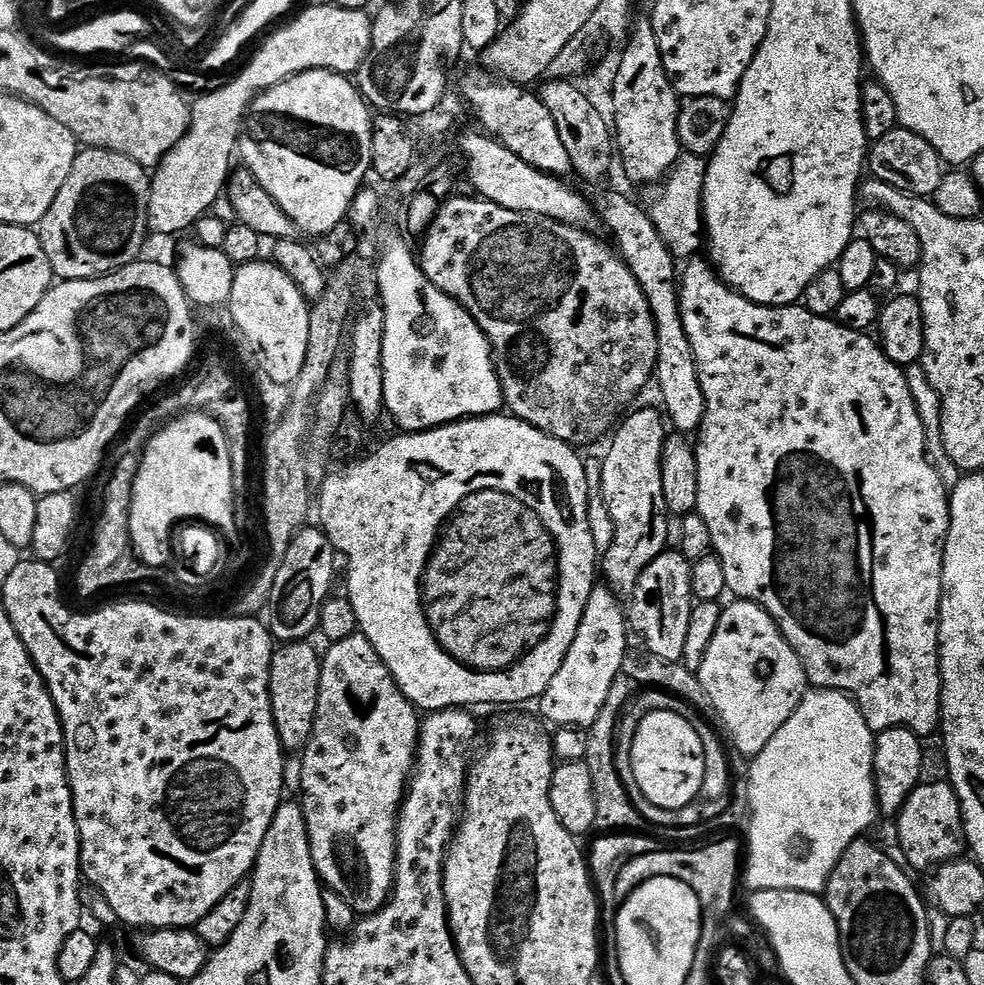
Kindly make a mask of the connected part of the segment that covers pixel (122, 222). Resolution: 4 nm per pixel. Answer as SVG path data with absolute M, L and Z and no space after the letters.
M105 148L80 150L65 184L57 192L53 205L38 225L38 235L50 258L53 273L60 280L93 280L133 263L141 255L136 240L136 211L148 203L150 176L144 167L128 156Z

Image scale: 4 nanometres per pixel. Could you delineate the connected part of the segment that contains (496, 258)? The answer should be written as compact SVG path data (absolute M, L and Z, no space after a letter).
M453 195L445 199L423 235L424 249L419 249L418 263L424 269L426 278L434 286L438 286L438 290L442 290L459 302L476 319L480 329L488 335L496 361L496 373L504 391L504 402L511 415L542 430L547 436L553 436L555 440L562 440L565 444L573 446L592 444L595 440L602 439L604 435L607 437L621 419L620 411L647 386L648 380L650 384L656 370L658 358L656 322L652 319L652 311L648 308L648 300L636 280L636 275L629 270L627 263L615 251L612 253L606 245L599 244L594 237L579 232L581 230L579 227L559 224L546 217L503 209L492 201L469 195Z

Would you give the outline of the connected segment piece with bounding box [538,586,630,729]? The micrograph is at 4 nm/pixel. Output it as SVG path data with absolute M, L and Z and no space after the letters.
M593 588L578 626L578 634L574 634L574 642L566 654L564 664L558 674L554 674L550 686L538 701L541 714L553 726L590 729L597 721L609 697L610 686L621 673L623 660L629 651L630 628L626 623L626 612L623 607L620 609L616 600L620 601L612 588Z

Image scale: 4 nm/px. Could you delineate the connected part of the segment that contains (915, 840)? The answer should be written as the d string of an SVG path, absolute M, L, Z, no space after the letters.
M921 783L912 793L908 801L898 813L900 820L900 848L904 851L904 856L908 859L907 867L935 869L941 864L947 864L950 860L961 859L966 852L966 835L964 833L964 815L960 809L960 799L956 797L956 792L951 783L927 784Z

